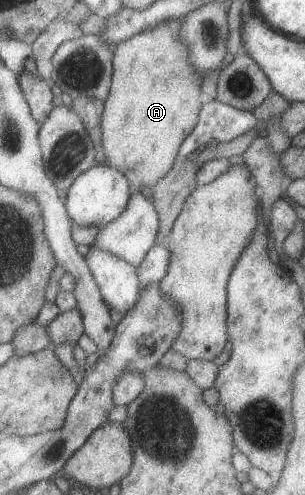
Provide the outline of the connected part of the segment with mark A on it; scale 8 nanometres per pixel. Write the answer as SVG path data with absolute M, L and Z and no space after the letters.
M186 16L164 21L150 31L144 31L130 41L115 47L115 78L110 98L104 111L104 146L106 161L110 167L124 171L131 180L132 191L154 191L160 181L170 174L180 159L180 151L186 139L196 130L204 108L202 87L204 79L192 63L190 47L180 39Z

